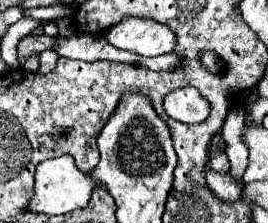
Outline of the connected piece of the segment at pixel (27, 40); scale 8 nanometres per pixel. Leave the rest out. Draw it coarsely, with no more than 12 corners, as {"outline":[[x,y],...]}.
{"outline":[[34,35],[18,43],[18,65],[44,49],[52,49],[54,37]]}

